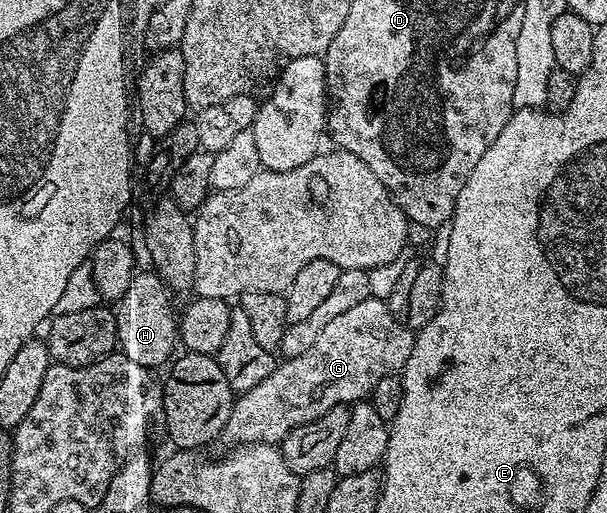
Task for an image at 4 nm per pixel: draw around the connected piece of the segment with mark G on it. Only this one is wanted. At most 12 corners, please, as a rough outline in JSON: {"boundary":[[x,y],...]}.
{"boundary":[[386,299],[337,314],[236,399],[222,443],[278,445],[402,373]]}

